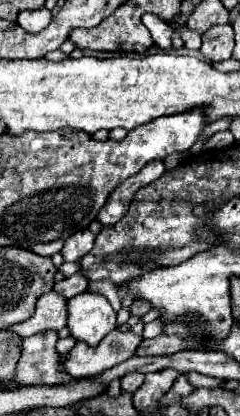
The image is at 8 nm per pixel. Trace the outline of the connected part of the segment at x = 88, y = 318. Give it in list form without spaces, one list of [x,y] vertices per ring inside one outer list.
[[[84,292],[68,300],[68,328],[76,340],[90,346],[112,332],[116,326],[116,312],[102,294]]]

